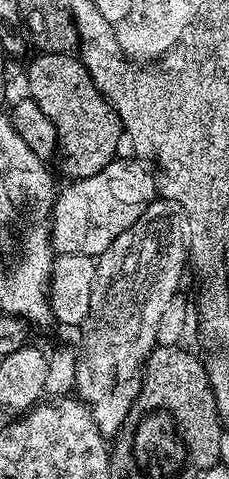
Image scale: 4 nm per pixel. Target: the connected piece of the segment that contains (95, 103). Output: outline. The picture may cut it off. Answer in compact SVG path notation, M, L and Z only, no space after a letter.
M37 53L29 63L29 91L28 98L33 99L43 109L43 114L55 125L57 134L56 158L61 159L61 171L66 175L66 180L82 179L83 177L95 177L99 169L107 169L111 161L118 158L117 146L123 143L123 128L121 118L115 113L115 109L99 93L99 89L91 81L87 69L81 64L76 54L70 53Z

